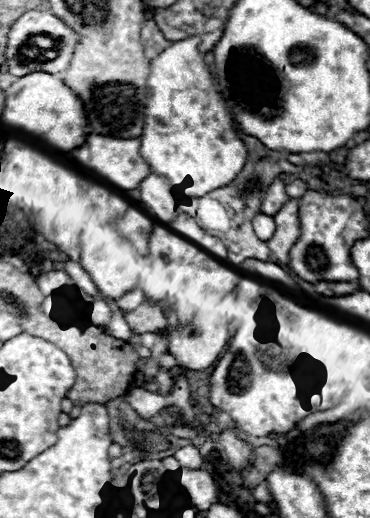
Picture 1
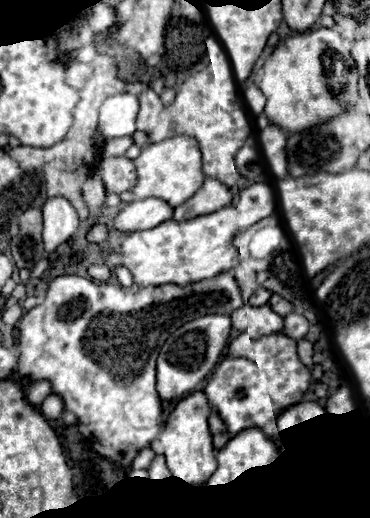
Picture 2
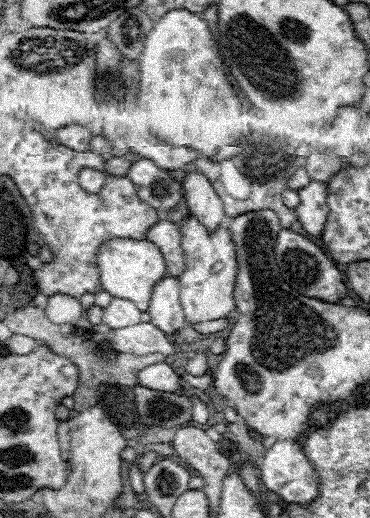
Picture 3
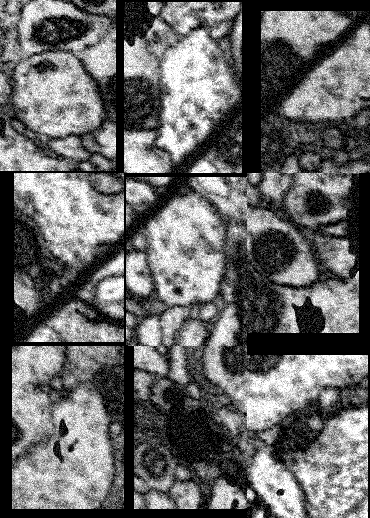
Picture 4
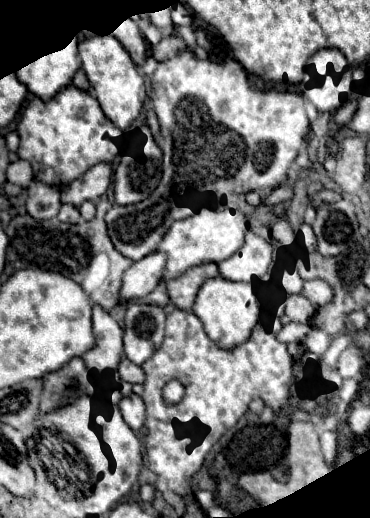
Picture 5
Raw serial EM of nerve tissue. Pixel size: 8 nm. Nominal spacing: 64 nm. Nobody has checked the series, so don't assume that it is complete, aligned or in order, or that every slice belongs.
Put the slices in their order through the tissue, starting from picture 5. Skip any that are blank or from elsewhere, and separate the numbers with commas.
5, 3, 2, 4, 1

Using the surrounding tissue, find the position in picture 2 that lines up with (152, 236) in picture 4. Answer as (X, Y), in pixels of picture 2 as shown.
(197, 217)

